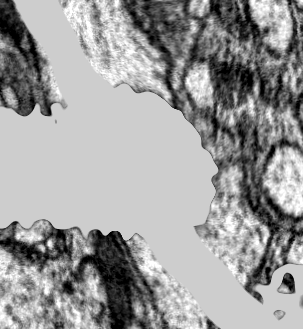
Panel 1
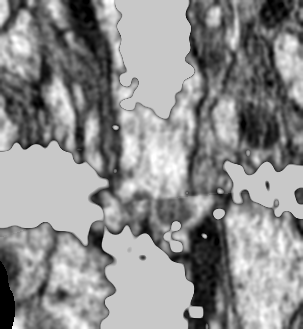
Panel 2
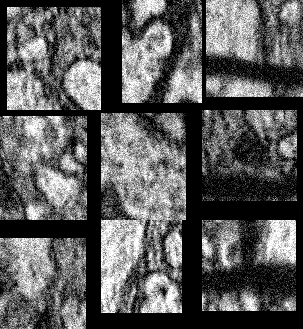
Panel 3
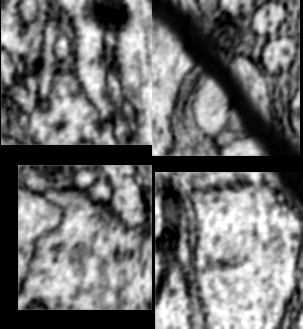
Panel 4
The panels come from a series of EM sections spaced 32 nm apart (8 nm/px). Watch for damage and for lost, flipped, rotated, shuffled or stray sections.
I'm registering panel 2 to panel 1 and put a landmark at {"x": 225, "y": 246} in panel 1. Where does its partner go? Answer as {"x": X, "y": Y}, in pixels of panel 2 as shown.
{"x": 273, "y": 268}

